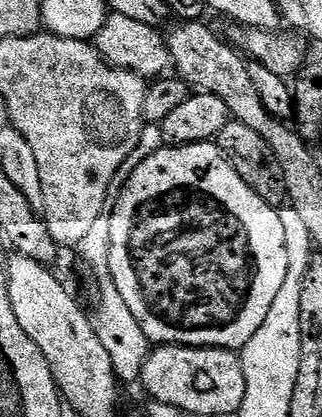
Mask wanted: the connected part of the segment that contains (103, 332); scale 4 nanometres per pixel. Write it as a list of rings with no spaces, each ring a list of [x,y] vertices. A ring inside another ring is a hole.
[[[102,215],[92,233],[84,239],[76,249],[76,255],[82,258],[82,263],[98,278],[98,295],[102,301],[95,305],[90,315],[90,324],[96,329],[96,337],[100,337],[100,345],[108,349],[108,357],[112,357],[114,372],[118,374],[123,384],[135,383],[141,380],[144,365],[152,350],[150,338],[140,329],[140,321],[132,317],[132,309],[124,305],[124,297],[116,289],[114,279],[110,276],[110,215]]]

